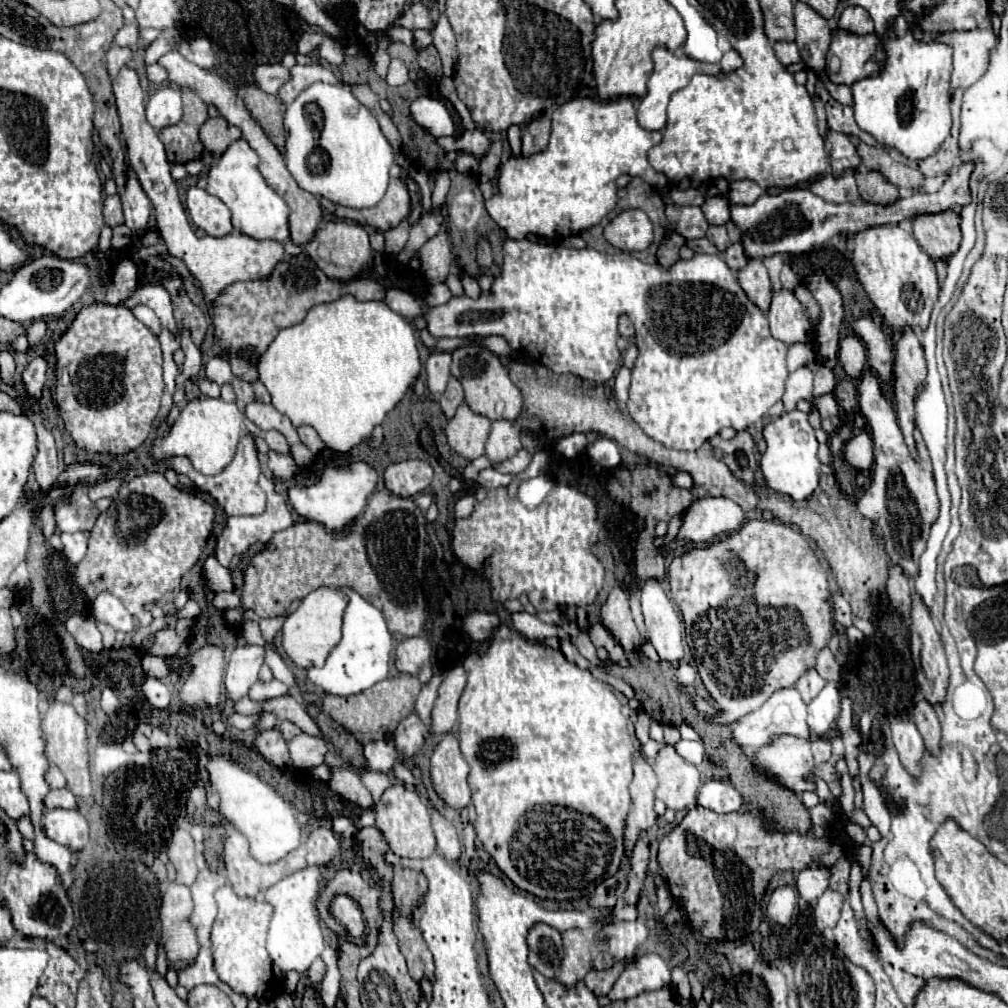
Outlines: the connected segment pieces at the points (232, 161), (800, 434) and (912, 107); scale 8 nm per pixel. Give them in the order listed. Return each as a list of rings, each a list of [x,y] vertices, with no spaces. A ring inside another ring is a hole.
[[[245,139],[235,141],[211,165],[209,177],[207,177],[207,191],[211,195],[217,195],[229,207],[233,229],[237,229],[239,233],[247,237],[257,237],[257,241],[273,239],[273,241],[283,243],[289,239],[289,207],[285,199],[279,197],[265,183],[257,165],[259,165],[259,157],[249,147],[249,143]]]
[[[797,409],[791,413],[783,413],[763,429],[763,437],[767,441],[767,451],[761,457],[761,471],[765,475],[767,487],[781,495],[793,497],[793,501],[807,501],[817,491],[821,477],[817,439],[807,415]]]
[[[901,13],[891,25],[893,31],[889,39],[883,43],[887,61],[881,73],[851,85],[857,125],[871,133],[881,145],[897,149],[909,161],[935,155],[951,131],[951,47],[941,43],[917,43],[909,33],[909,27],[915,23],[915,15]]]

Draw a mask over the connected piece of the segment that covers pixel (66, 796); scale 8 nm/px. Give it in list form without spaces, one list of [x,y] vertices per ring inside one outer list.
[[[53,789],[45,797],[47,809],[77,809],[77,797],[69,789]]]

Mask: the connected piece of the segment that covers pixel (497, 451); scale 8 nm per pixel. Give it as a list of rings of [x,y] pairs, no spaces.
[[[493,421],[491,423],[491,433],[487,437],[485,443],[485,455],[489,457],[489,461],[495,463],[503,463],[511,457],[515,457],[521,449],[521,441],[519,441],[519,427],[511,421]]]

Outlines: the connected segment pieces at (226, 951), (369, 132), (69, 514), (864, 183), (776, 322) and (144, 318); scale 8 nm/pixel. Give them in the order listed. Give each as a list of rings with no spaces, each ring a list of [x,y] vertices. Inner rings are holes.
[[[223,885],[215,893],[219,913],[213,923],[211,943],[215,971],[223,983],[227,983],[235,993],[243,993],[249,999],[263,1001],[271,983],[271,957],[265,951],[265,939],[269,929],[269,919],[273,907],[263,899],[263,892],[256,898],[237,897],[231,885]]]
[[[313,83],[305,91],[301,91],[299,97],[287,107],[285,129],[287,169],[301,189],[353,209],[367,209],[383,199],[389,185],[389,169],[397,159],[397,149],[381,133],[381,127],[377,125],[377,119],[369,113],[369,109],[361,105],[347,87]],[[309,103],[315,103],[323,113],[321,129],[317,129],[309,121],[309,115],[305,111]],[[315,147],[323,149],[331,161],[329,169],[323,175],[313,175],[307,167],[307,155]]]
[[[87,489],[73,493],[73,505],[57,505],[55,521],[61,531],[91,531],[99,511],[87,497]]]
[[[857,171],[855,175],[857,187],[859,187],[859,197],[867,203],[875,205],[893,205],[899,199],[897,187],[893,187],[881,173],[877,171]]]
[[[787,289],[773,293],[773,301],[771,301],[767,319],[769,319],[773,337],[777,337],[779,341],[787,345],[807,343],[813,337],[813,325],[805,317],[801,303]]]
[[[137,305],[137,307],[133,309],[133,315],[135,315],[141,323],[145,323],[155,337],[159,337],[159,333],[161,333],[161,321],[159,321],[159,317],[153,313],[153,309],[149,309],[147,305]]]

